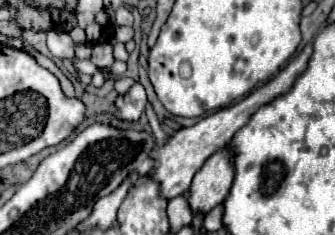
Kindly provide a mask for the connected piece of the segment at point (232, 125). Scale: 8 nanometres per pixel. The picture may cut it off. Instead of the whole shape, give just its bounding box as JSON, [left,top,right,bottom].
[152,43,312,199]

